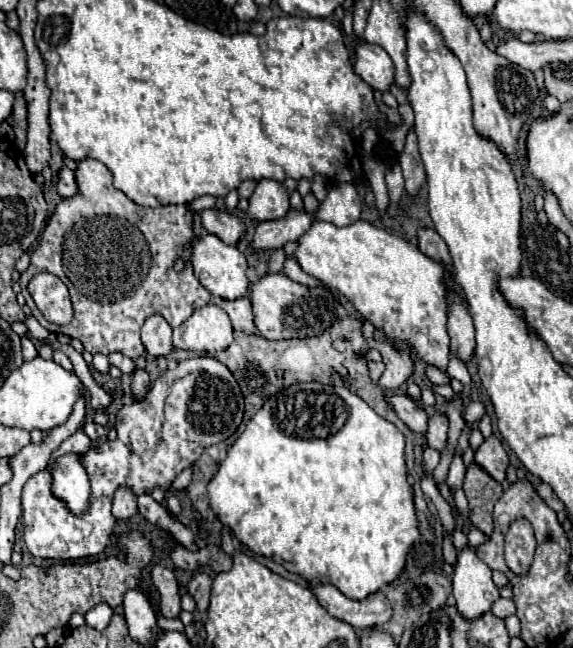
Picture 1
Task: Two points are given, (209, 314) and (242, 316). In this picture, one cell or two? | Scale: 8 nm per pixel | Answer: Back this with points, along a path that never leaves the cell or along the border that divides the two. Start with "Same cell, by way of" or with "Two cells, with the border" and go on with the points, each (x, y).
Two cells, with the border (214, 301), (220, 307), (223, 307), (224, 311), (228, 313), (234, 331)

